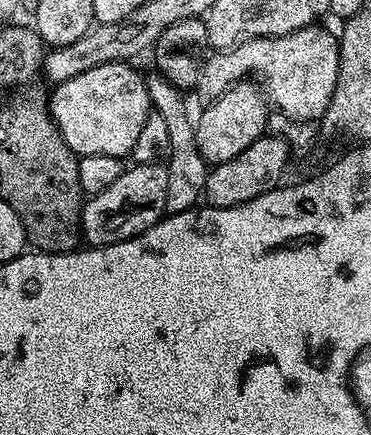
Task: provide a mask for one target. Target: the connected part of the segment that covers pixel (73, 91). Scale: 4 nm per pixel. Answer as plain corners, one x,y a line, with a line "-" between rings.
128,62
94,66
94,70
86,70
86,74
78,74
78,78
70,78
51,89
52,121
77,157
110,154
124,158
131,153
134,142
138,142
150,105
145,77
132,67

